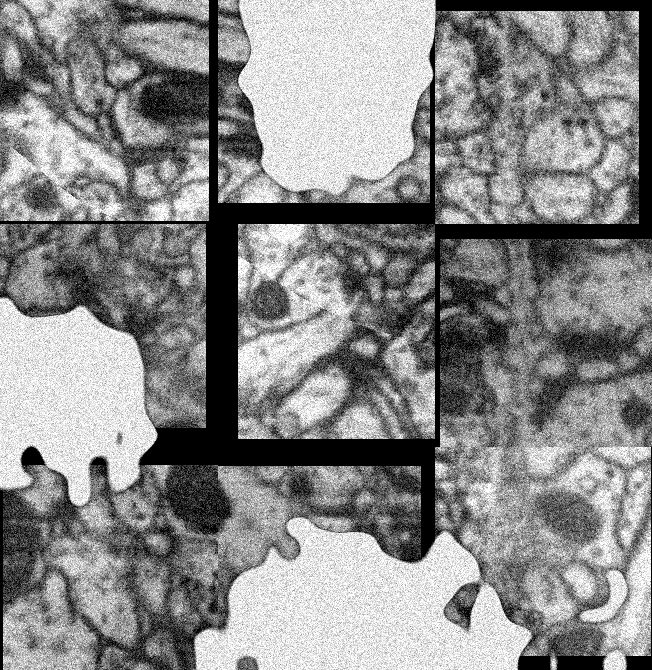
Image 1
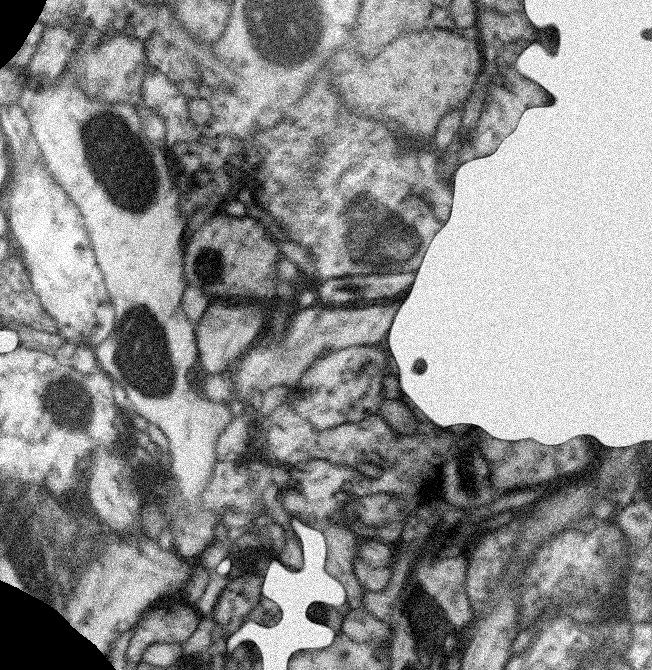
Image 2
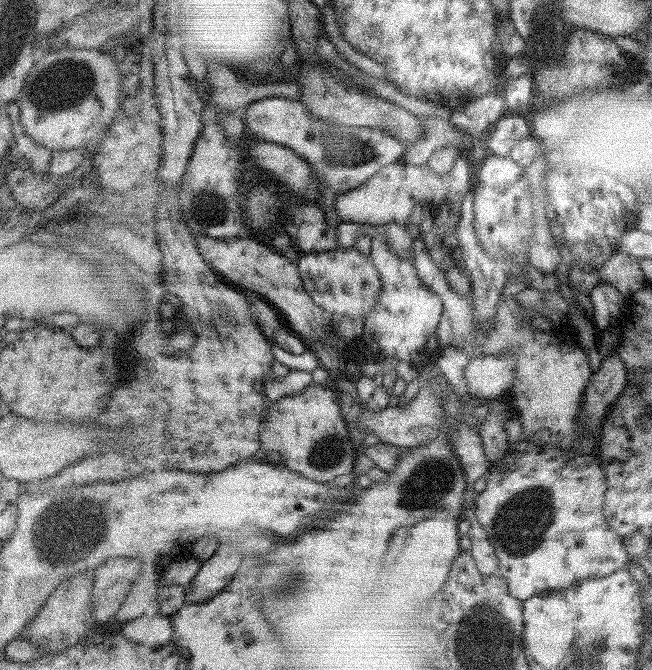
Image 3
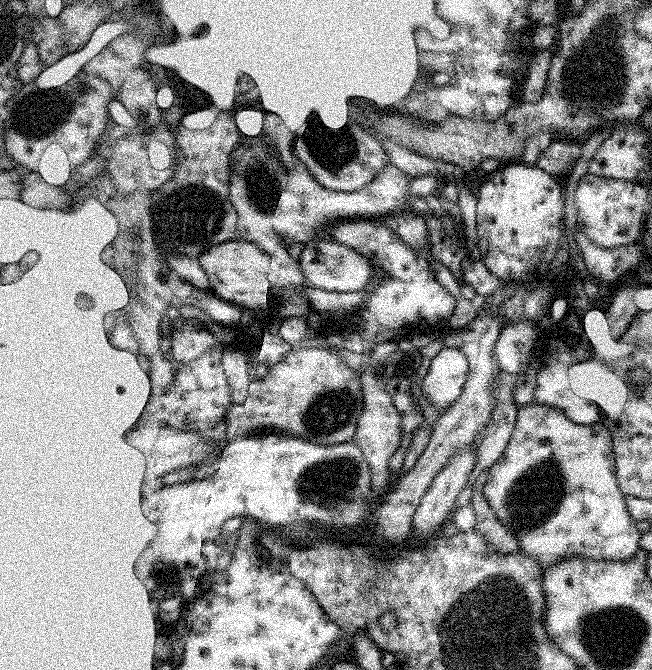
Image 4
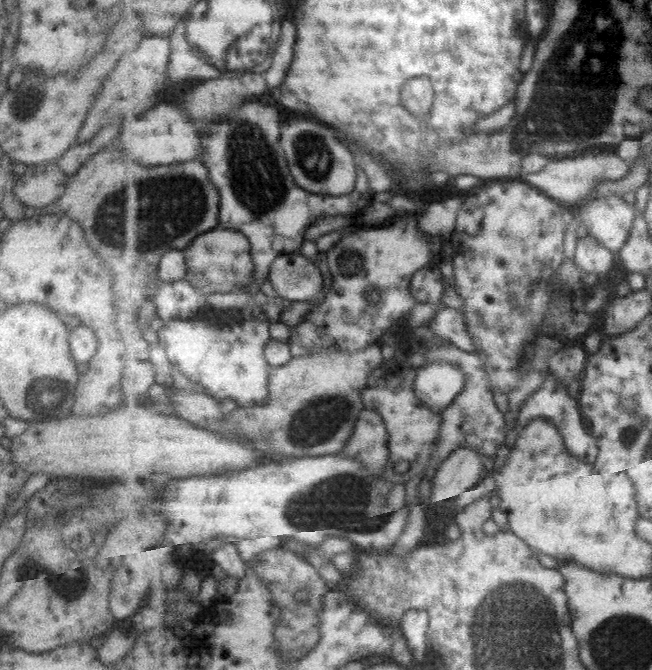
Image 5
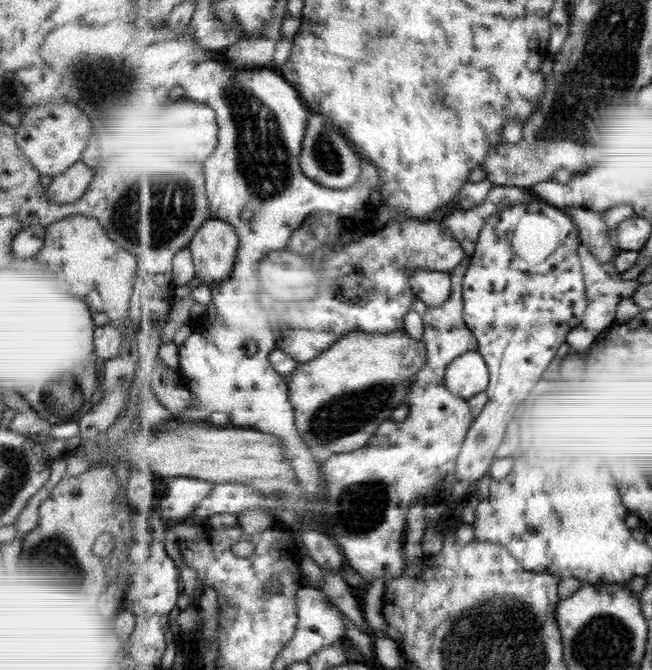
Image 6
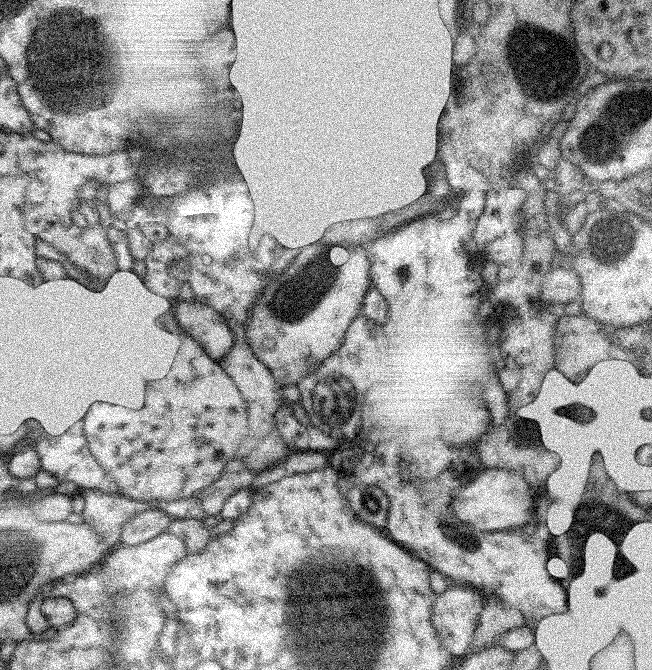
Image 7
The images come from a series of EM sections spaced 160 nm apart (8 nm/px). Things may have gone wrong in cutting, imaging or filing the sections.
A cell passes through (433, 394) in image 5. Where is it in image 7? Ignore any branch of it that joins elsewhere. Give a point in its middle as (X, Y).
(204, 325)

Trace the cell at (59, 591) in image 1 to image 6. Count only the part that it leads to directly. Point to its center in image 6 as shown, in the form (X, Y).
(606, 632)

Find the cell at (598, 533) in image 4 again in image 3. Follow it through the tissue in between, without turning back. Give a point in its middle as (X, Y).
(544, 510)

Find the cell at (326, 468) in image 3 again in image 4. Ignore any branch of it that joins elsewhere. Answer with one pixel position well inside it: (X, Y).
(314, 395)

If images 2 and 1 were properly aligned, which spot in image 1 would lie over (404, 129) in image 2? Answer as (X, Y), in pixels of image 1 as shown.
(557, 405)

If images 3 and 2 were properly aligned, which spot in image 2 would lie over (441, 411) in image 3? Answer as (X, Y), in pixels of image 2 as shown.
(203, 419)

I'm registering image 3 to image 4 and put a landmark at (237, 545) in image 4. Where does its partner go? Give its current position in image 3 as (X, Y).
(239, 555)

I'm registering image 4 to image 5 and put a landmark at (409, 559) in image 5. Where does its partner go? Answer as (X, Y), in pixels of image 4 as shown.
(382, 554)

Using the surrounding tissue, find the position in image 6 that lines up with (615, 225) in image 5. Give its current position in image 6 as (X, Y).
(625, 237)

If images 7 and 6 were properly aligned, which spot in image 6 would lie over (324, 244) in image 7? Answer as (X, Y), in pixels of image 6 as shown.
(336, 434)

